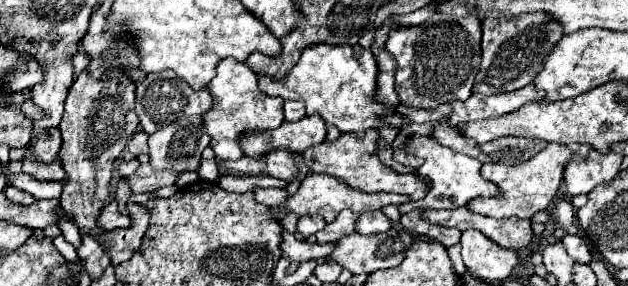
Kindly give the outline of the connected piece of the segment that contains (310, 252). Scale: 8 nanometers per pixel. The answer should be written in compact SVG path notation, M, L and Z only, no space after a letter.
M283 229L281 245L279 245L281 255L293 263L301 263L301 261L309 261L309 259L323 259L325 255L331 253L331 247L335 247L335 245L333 243L299 241L287 229Z

